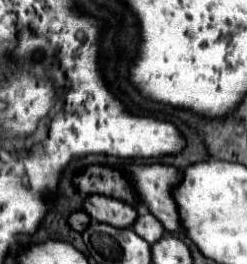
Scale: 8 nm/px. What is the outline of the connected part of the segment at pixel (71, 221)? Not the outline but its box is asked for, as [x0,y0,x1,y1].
[67,212,89,232]

